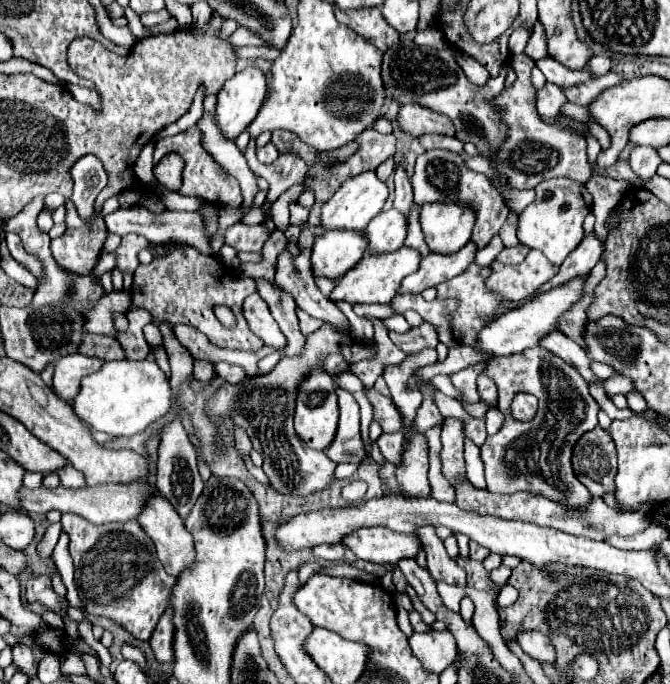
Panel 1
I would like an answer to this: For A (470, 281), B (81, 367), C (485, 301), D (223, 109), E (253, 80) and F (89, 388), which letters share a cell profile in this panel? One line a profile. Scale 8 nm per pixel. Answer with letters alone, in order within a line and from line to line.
A C
B
D E
F

